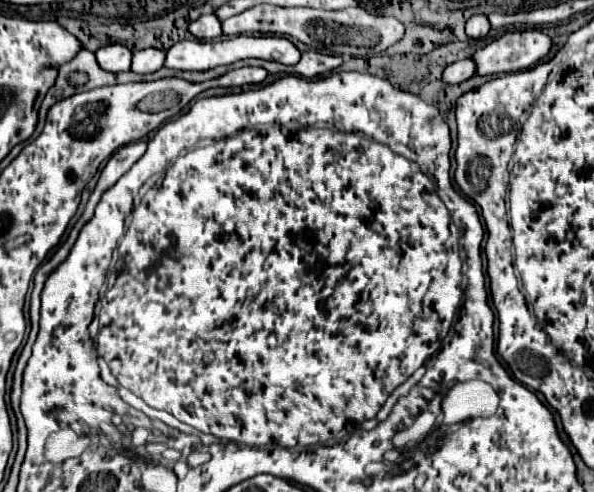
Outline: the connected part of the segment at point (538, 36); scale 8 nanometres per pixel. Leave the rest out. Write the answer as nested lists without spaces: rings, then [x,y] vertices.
[[[510,31],[496,41],[488,43],[484,49],[478,49],[472,57],[478,61],[478,75],[498,75],[508,71],[520,71],[536,65],[552,49],[552,39],[540,31]]]

